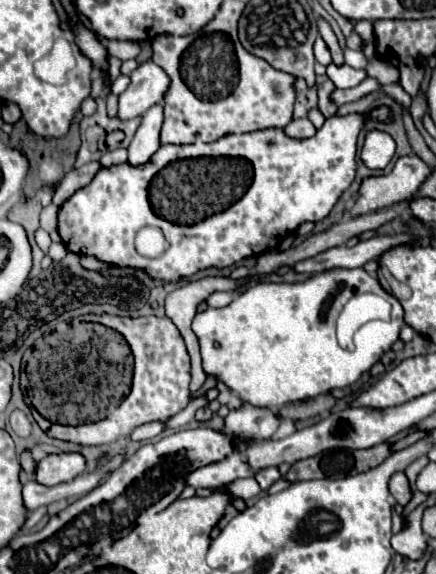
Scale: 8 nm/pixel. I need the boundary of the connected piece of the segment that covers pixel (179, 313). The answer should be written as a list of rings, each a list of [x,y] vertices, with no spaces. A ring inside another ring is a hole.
[[[202,278],[202,280],[196,280],[196,282],[186,282],[186,284],[182,284],[180,288],[172,290],[166,296],[166,302],[164,302],[166,316],[180,330],[180,334],[182,334],[182,338],[186,342],[190,360],[192,360],[190,392],[196,392],[206,380],[206,374],[202,370],[202,358],[200,358],[200,350],[198,350],[198,340],[196,340],[194,332],[190,330],[190,322],[192,322],[192,318],[196,314],[198,304],[204,302],[214,290],[228,290],[230,292],[230,290],[236,288],[236,284],[238,282],[230,280],[230,278]]]

